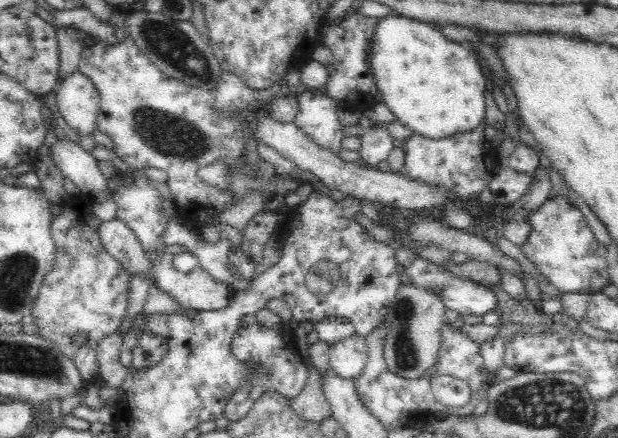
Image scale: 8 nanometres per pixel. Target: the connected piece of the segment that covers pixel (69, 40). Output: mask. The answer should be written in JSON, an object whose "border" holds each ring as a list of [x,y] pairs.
{"border":[[[56,27],[56,38],[59,49],[59,79],[57,84],[65,80],[65,76],[78,69],[81,52],[84,48],[84,34],[74,27]]]}

